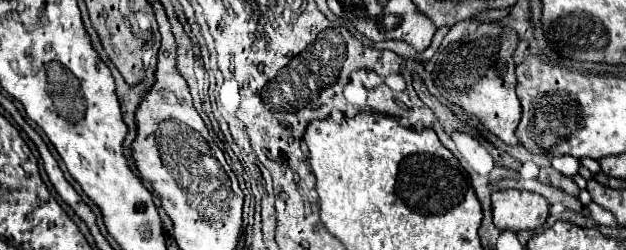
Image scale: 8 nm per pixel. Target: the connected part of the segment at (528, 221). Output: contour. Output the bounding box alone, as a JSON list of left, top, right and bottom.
[492,191,548,231]

